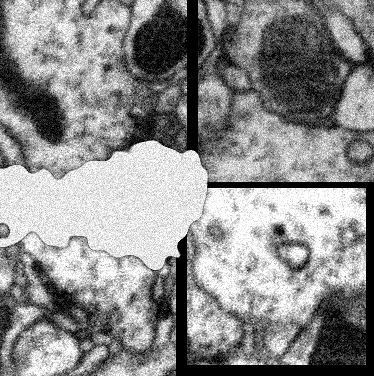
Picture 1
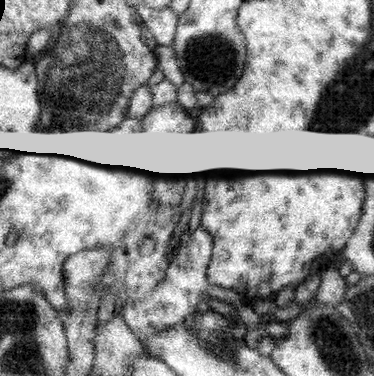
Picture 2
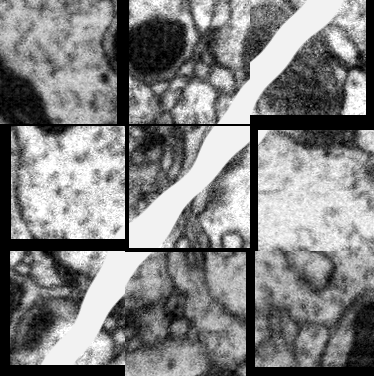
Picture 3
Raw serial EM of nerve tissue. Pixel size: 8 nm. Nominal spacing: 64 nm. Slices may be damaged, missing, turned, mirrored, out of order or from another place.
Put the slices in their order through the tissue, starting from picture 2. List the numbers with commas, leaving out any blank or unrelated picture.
2, 3, 1

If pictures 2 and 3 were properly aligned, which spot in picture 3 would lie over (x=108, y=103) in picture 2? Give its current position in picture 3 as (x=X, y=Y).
(x=272, y=97)

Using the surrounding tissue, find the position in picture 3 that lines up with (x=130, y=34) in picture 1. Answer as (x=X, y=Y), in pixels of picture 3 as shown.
(x=108, y=31)

